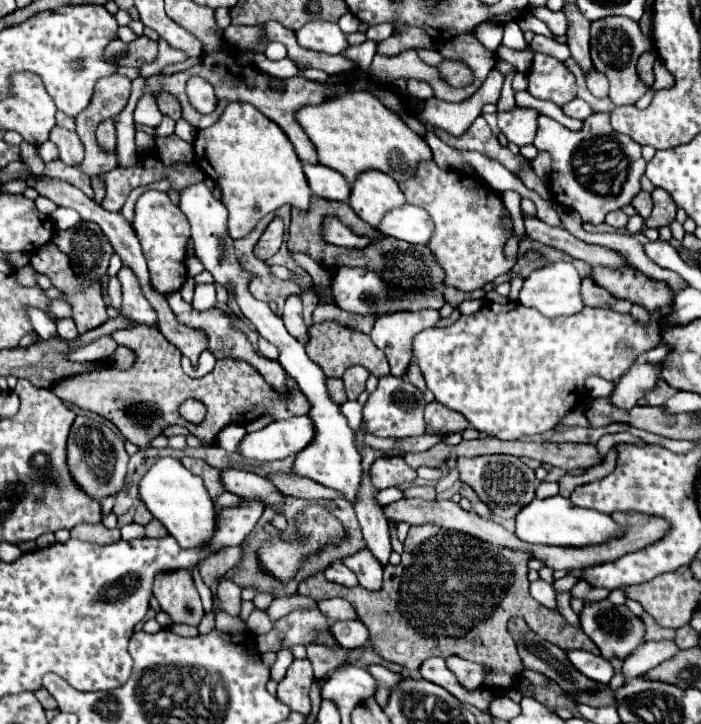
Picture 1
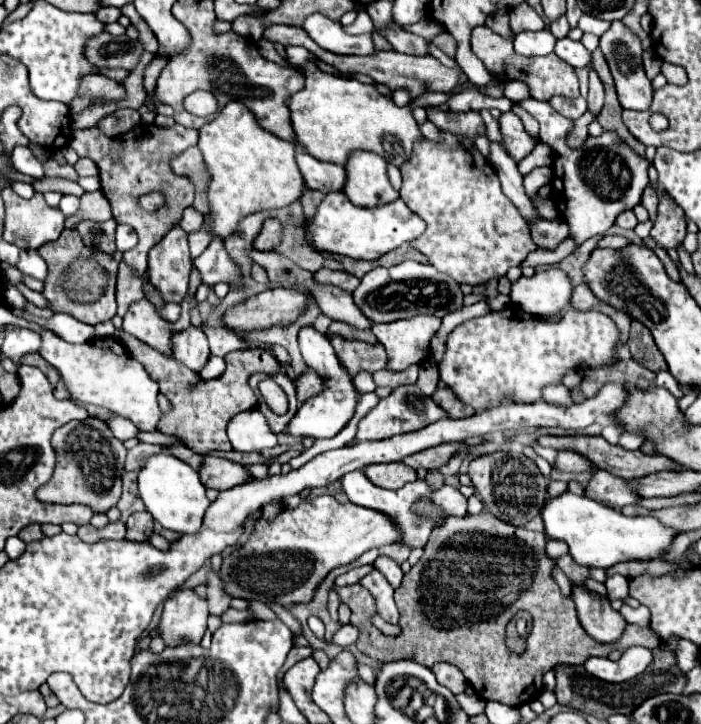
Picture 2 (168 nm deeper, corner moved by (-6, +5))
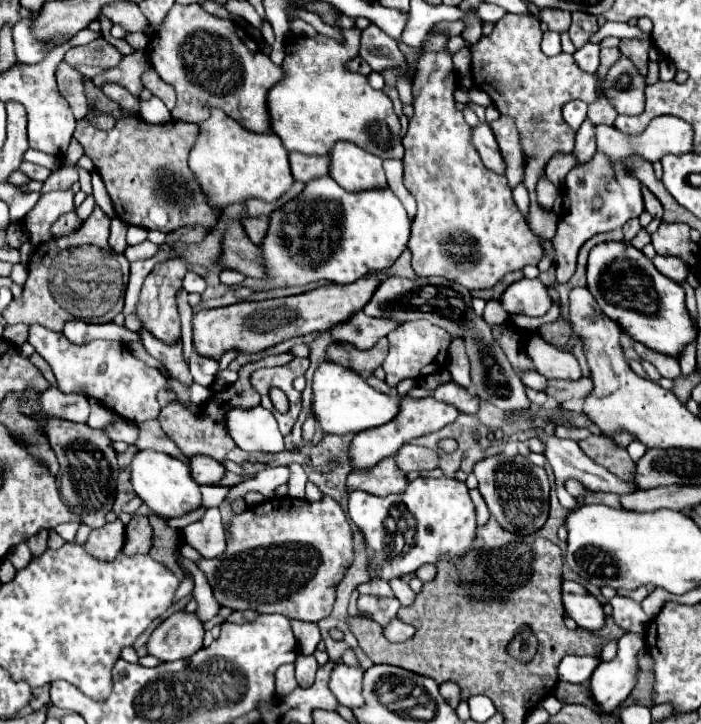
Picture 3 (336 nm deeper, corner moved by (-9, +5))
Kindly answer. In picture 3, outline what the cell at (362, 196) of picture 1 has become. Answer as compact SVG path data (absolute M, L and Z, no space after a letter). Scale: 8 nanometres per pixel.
M339 141L331 151L329 175L351 193L361 189L387 189L381 157L367 153L355 143Z

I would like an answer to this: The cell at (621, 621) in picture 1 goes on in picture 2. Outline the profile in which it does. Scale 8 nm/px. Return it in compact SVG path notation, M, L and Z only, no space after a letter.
M574 585L572 599L576 603L578 621L590 637L594 637L600 643L610 643L622 635L626 621L618 611L610 607L610 601L606 597L598 597L586 587Z

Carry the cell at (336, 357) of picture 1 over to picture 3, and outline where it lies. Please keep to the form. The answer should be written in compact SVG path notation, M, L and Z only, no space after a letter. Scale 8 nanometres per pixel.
M281 353L281 355L269 355L265 359L259 359L259 361L253 361L253 363L247 363L239 369L239 379L231 385L227 385L223 391L215 393L203 407L199 413L193 413L189 407L185 407L183 403L179 401L173 401L169 403L167 407L163 407L159 413L158 421L161 423L161 429L179 445L179 449L187 455L187 457L193 457L193 455L209 455L217 461L223 461L225 455L235 449L235 441L229 437L227 433L227 413L231 409L251 409L259 403L259 393L251 387L249 383L249 377L255 369L261 369L261 367L273 367L273 365L283 365L287 363L289 359L293 359L291 353Z

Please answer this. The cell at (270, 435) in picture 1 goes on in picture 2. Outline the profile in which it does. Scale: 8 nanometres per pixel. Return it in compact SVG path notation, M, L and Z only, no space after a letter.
M304 327L298 335L298 341L300 341L300 351L302 351L306 365L322 377L324 389L322 389L322 393L318 393L316 397L312 397L300 405L298 413L294 415L294 419L290 421L286 431L294 437L312 437L312 439L334 437L354 417L360 393L356 391L356 387L352 383L352 375L346 373L346 367L338 361L330 341L324 335L320 335L314 327Z

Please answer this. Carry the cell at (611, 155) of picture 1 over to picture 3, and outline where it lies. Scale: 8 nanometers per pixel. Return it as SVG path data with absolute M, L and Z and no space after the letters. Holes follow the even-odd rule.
M595 153L591 161L585 165L575 165L565 177L565 195L569 199L569 209L559 219L557 233L553 237L553 245L557 249L557 279L561 283L569 281L575 273L577 253L581 245L597 233L613 231L623 227L629 219L639 217L643 213L643 197L641 197L641 183L621 169L621 165L609 163L609 157L603 153ZM593 197L601 197L601 209L593 209Z

